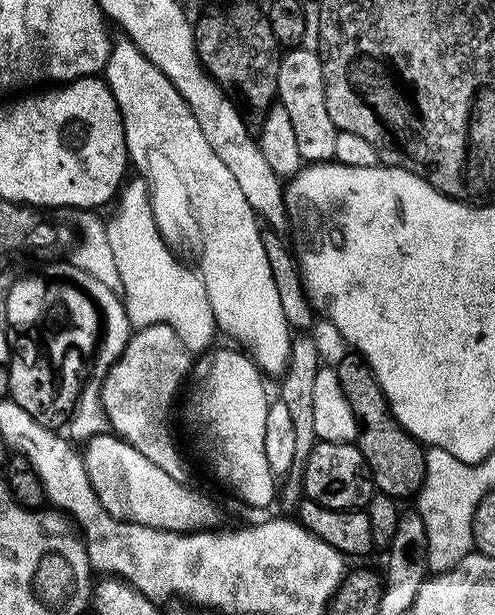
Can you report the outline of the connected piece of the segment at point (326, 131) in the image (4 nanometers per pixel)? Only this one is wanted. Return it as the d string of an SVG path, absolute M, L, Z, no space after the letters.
M303 47L288 49L282 56L277 79L278 103L282 104L292 123L294 123L297 149L306 163L330 161L335 152L337 130L327 114L325 83L322 82L322 62L314 50Z

